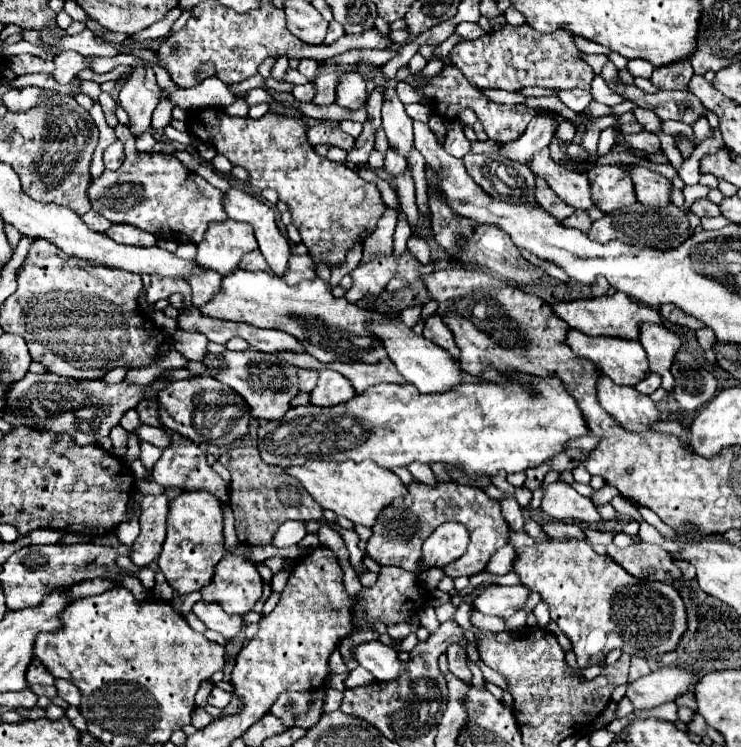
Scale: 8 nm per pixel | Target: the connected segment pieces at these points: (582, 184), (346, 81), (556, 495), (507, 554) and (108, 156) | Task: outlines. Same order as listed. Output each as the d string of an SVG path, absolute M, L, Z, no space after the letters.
M542 149L538 155L534 155L530 169L534 175L540 175L548 181L548 185L554 189L554 193L566 201L568 205L576 209L592 209L592 195L590 195L590 181L584 173L568 171L562 165L554 163L548 155L548 149Z
M358 71L342 73L336 91L336 103L346 109L360 109L366 103L366 83Z
M556 481L544 489L540 509L556 521L576 521L582 525L602 521L590 497L582 497L574 487L564 481Z
M508 543L508 545L504 545L502 549L498 549L494 555L492 555L492 559L488 561L488 565L486 565L486 573L492 573L492 575L506 575L506 573L510 573L510 563L514 561L514 545L512 543Z
M116 141L104 151L104 165L106 165L106 169L114 171L122 165L122 161L124 161L124 147L120 141Z

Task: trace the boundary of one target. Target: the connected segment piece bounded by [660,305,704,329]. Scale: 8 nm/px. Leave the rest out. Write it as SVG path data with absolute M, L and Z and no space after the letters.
M662 305L662 307L660 307L660 313L664 315L666 321L676 323L676 325L682 325L682 327L688 327L688 329L700 329L700 327L704 327L704 323L700 323L700 321L694 319L694 317L684 315L684 311L680 311L680 309L674 307L674 305Z

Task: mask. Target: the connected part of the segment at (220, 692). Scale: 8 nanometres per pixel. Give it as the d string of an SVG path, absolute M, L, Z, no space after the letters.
M214 685L214 687L212 687L212 693L210 693L210 697L208 697L208 705L214 705L214 707L218 707L218 709L224 709L224 707L230 703L230 699L232 699L232 695L230 695L228 691L224 691L224 689L220 689L218 685Z

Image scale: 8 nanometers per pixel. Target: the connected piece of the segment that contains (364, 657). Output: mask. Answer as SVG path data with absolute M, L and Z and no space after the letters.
M370 641L356 647L354 655L358 663L368 669L380 683L394 681L404 673L404 663L398 659L398 653L380 641Z

